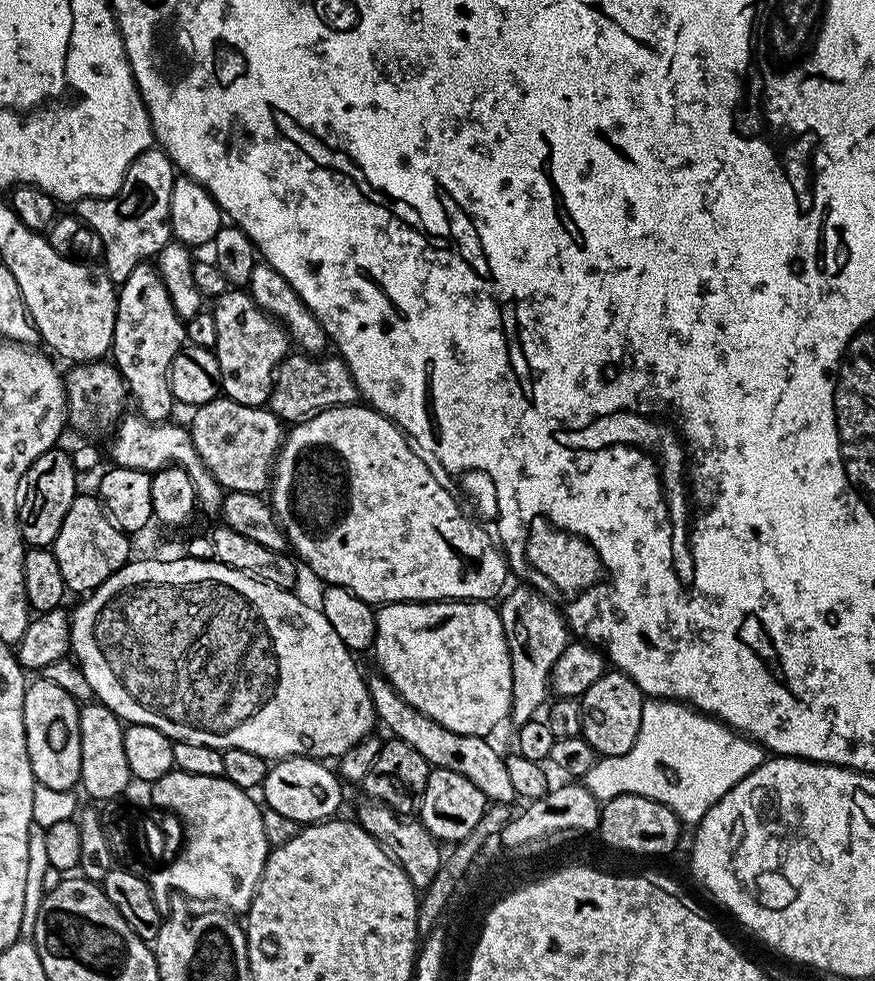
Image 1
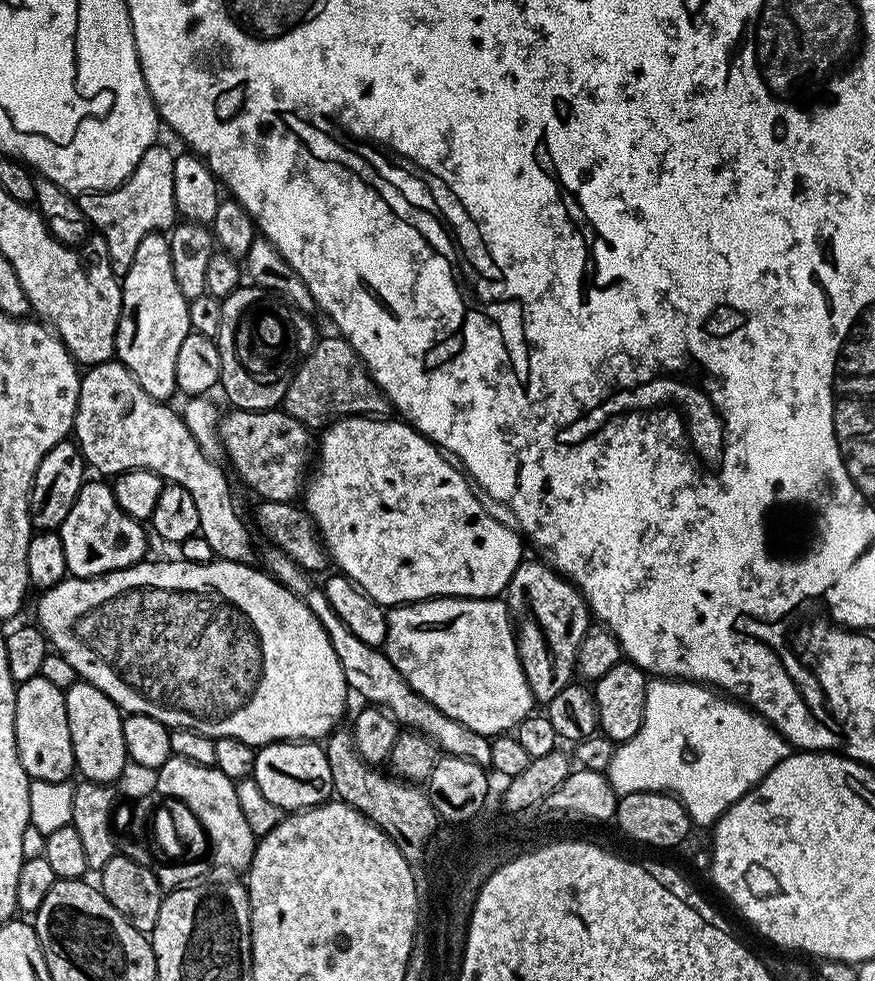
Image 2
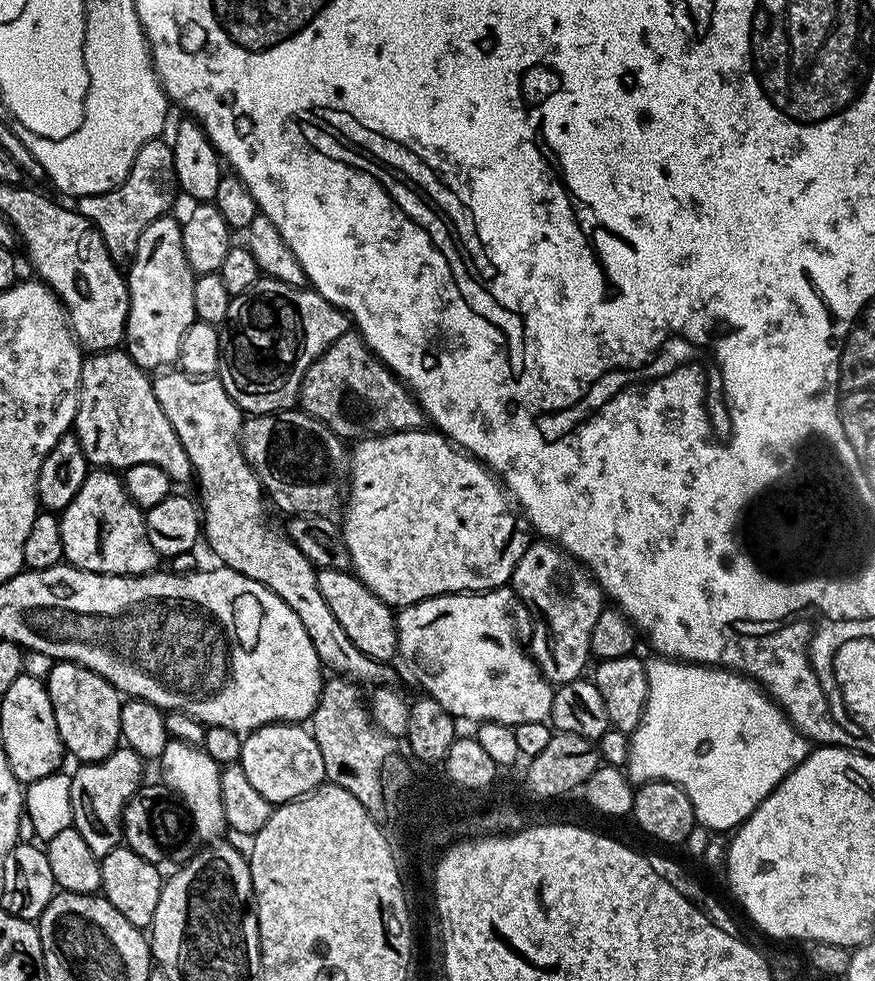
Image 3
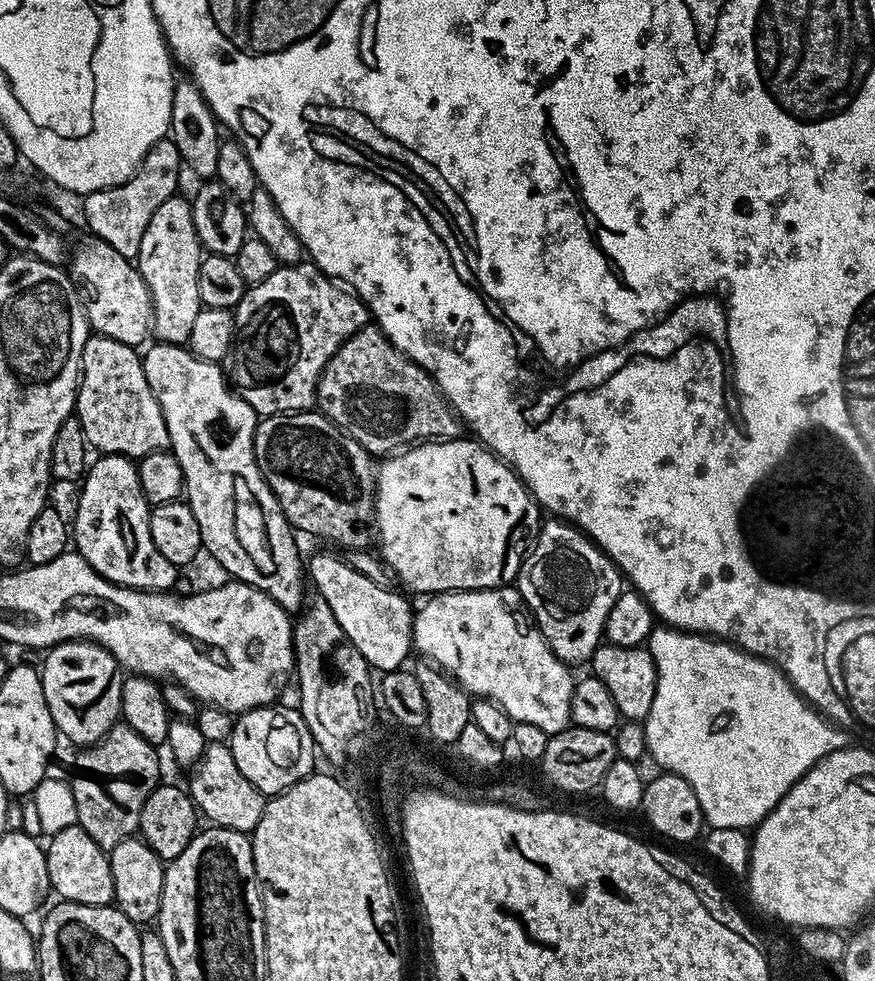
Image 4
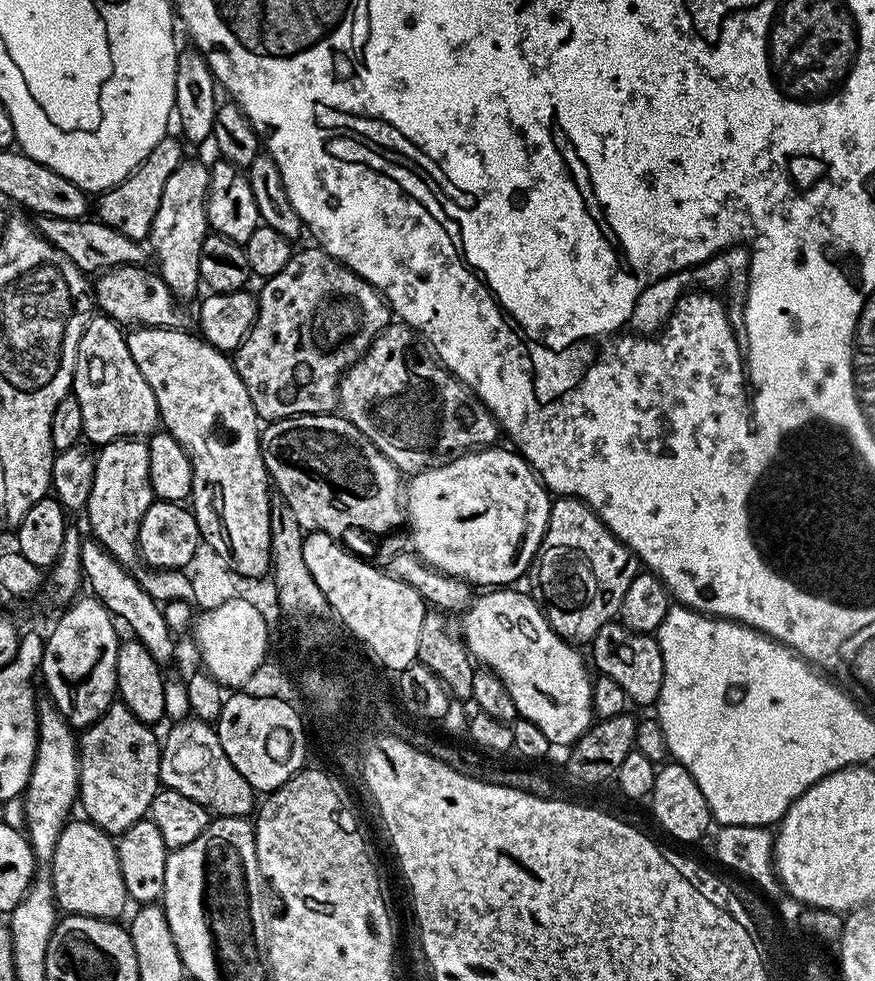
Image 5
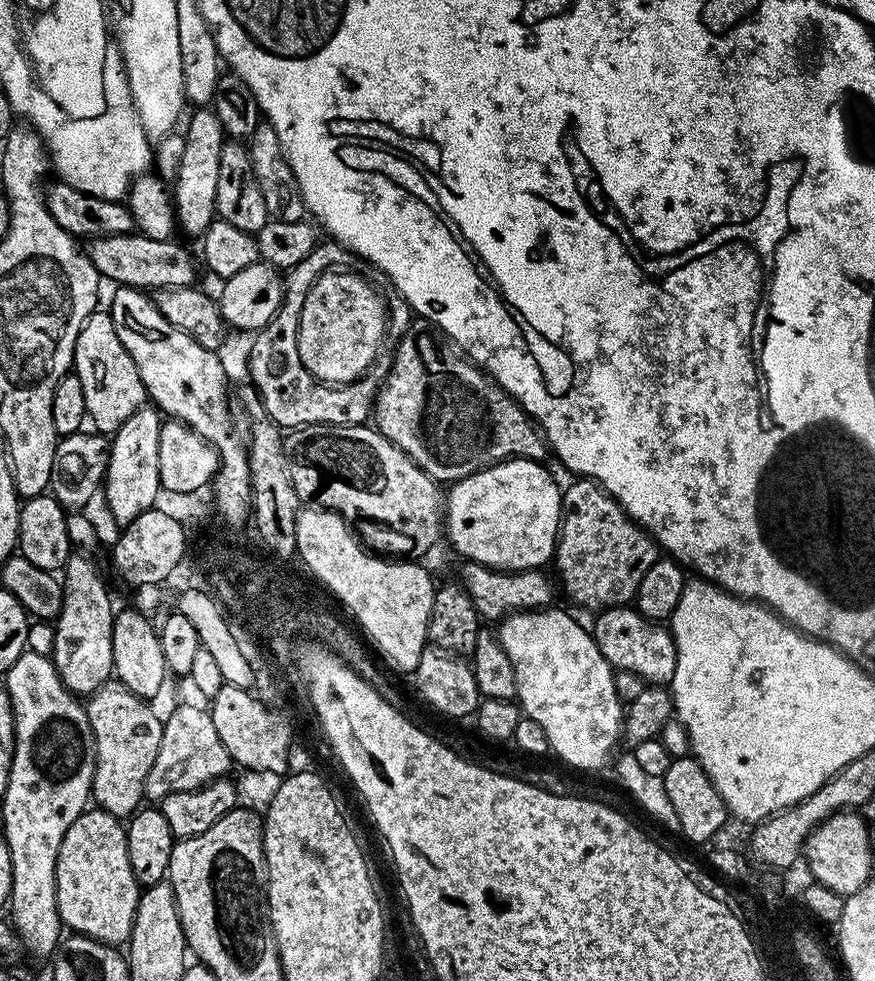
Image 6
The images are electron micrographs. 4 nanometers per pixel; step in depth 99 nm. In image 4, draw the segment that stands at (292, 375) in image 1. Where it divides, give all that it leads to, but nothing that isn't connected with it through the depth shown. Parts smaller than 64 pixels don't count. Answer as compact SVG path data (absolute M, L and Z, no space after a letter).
M372 322L342 342L334 358L326 362L316 387L315 407L376 458L417 444L459 440L462 436L462 421L448 405L432 374L403 356Z

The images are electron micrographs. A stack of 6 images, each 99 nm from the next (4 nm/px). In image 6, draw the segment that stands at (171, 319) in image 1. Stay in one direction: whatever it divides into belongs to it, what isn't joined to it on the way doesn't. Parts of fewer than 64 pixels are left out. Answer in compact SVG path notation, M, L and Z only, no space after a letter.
M200 106L188 120L188 132L183 133L182 162L171 185L172 206L176 210L179 231L188 236L203 237L204 231L217 219L218 162L222 162L222 146L226 139L222 122L211 106Z

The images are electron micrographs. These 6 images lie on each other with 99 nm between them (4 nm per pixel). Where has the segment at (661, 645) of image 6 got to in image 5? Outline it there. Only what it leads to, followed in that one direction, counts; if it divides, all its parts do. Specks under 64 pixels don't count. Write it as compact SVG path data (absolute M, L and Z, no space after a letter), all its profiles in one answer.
M613 622L602 626L598 634L590 641L592 648L591 663L596 663L595 671L606 678L614 678L622 690L626 690L629 701L635 704L655 705L660 698L664 663L662 650L658 646L655 635L647 632L631 632L625 624Z

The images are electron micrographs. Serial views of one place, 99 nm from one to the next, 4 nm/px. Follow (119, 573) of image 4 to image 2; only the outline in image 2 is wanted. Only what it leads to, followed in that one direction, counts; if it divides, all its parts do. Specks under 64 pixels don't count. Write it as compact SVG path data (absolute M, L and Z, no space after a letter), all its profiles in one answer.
M89 479L80 487L74 506L70 506L70 514L66 514L58 529L62 550L66 550L68 576L72 578L106 576L145 559L149 536L145 525L123 512L112 493L112 484L100 480Z

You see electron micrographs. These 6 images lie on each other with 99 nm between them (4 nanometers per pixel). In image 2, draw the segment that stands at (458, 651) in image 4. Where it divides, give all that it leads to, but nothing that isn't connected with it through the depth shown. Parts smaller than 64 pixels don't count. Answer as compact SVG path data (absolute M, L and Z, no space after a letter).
M437 598L402 604L387 609L388 629L382 651L398 669L398 674L414 686L426 702L434 702L442 714L458 718L462 726L478 730L478 734L495 738L508 734L516 725L533 715L532 691L522 670L520 652L516 649L514 621L503 599L470 600L467 598Z

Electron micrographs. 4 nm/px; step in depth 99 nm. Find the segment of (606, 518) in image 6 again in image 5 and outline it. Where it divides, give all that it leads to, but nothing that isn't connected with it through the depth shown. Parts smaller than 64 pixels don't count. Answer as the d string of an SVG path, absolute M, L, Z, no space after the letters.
M556 496L550 506L548 529L526 573L530 595L544 610L544 617L562 639L577 646L587 645L602 626L617 619L626 589L634 582L638 561L634 553L594 514L594 510L578 496Z

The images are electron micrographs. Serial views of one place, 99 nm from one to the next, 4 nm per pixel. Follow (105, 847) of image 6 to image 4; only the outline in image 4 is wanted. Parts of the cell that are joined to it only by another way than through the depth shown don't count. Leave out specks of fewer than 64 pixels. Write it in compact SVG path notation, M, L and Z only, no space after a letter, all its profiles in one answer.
M80 827L67 828L51 837L46 844L46 866L50 874L50 888L61 901L86 906L111 905L115 901L114 874L110 874L108 852L90 838Z

